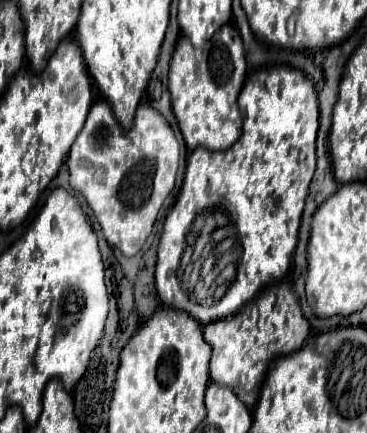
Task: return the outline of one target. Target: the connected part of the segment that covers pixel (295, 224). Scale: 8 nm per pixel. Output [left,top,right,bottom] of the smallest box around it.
[158,65,320,325]

